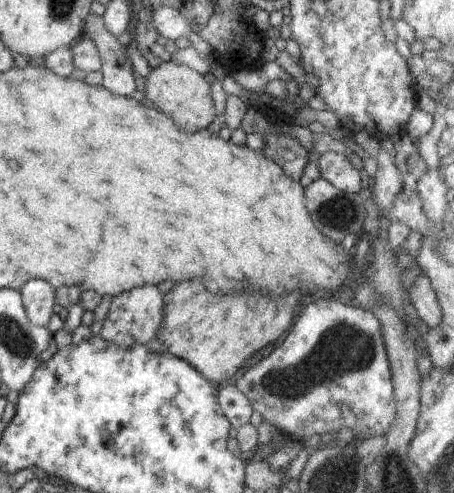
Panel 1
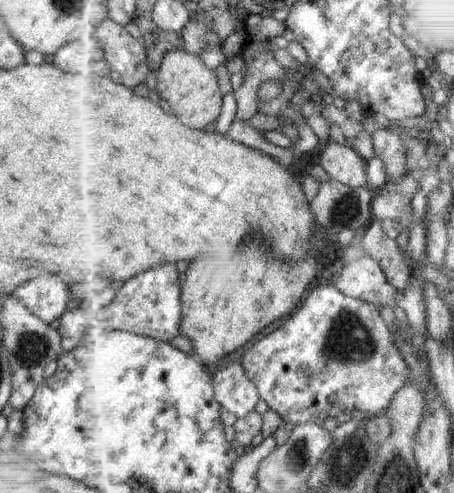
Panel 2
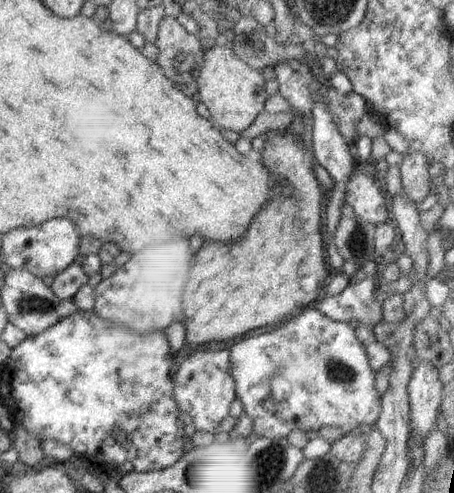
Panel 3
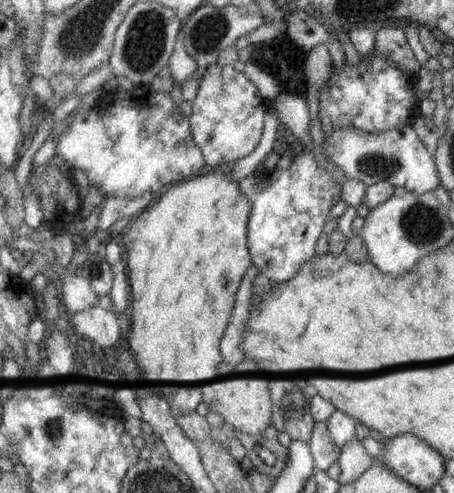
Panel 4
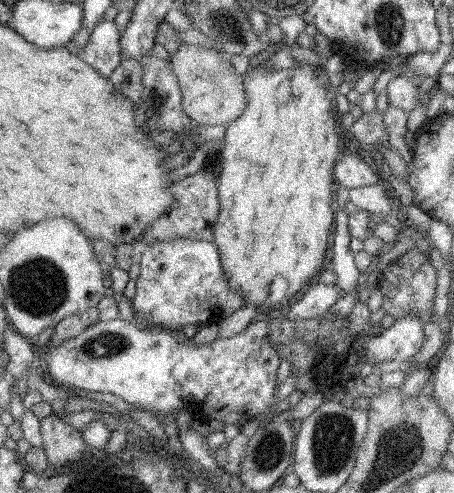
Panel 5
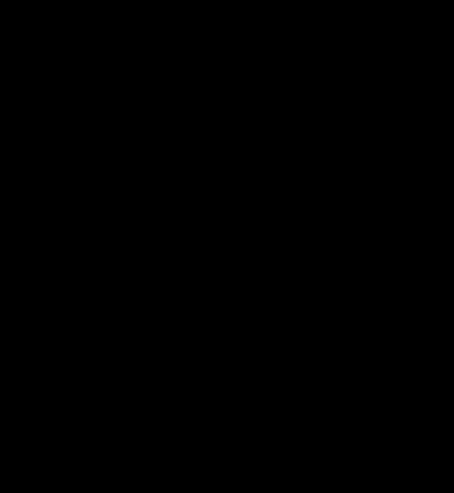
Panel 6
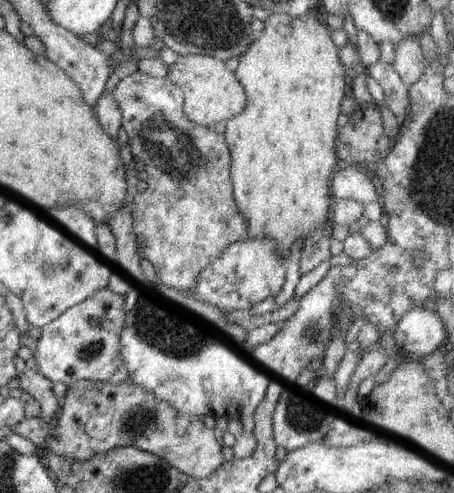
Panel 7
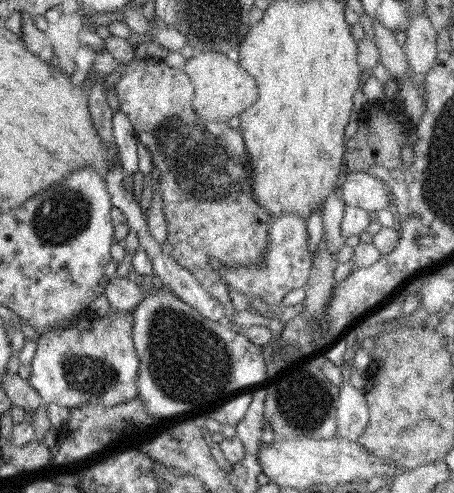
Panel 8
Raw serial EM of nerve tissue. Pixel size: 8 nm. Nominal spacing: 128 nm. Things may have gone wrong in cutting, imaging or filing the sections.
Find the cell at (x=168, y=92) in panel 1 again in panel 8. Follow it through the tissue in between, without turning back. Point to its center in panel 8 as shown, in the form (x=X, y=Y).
(x=223, y=89)

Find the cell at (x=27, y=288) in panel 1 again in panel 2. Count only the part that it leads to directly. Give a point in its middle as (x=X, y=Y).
(x=46, y=296)

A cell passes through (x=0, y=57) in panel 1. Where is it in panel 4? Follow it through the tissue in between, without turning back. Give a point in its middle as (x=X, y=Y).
(x=409, y=457)

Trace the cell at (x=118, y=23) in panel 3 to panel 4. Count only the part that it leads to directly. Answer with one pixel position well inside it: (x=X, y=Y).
(x=353, y=459)

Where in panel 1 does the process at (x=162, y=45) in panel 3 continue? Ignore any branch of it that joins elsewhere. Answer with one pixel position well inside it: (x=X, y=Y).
(x=118, y=76)

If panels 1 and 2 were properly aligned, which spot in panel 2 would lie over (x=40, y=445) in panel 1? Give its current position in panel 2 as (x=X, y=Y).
(x=40, y=450)

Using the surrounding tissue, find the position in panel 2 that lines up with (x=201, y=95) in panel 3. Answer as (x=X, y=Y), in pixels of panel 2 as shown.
(x=170, y=99)

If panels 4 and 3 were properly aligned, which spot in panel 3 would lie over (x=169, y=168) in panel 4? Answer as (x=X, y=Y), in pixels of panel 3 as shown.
(x=273, y=339)

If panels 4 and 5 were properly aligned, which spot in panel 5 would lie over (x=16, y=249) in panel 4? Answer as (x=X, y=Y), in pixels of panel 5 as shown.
(x=439, y=242)

